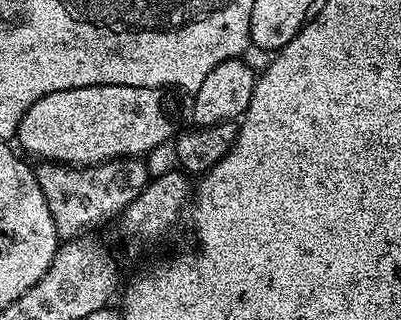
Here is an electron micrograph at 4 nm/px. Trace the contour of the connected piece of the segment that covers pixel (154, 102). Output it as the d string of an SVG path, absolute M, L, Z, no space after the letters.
M94 85L93 87L73 87L69 91L53 91L19 120L17 130L18 148L28 158L40 157L43 163L62 163L72 167L99 165L103 161L118 161L120 157L142 158L143 153L151 153L158 145L172 140L171 113L167 110L167 101L163 98L163 89L157 87L125 87L124 85Z

